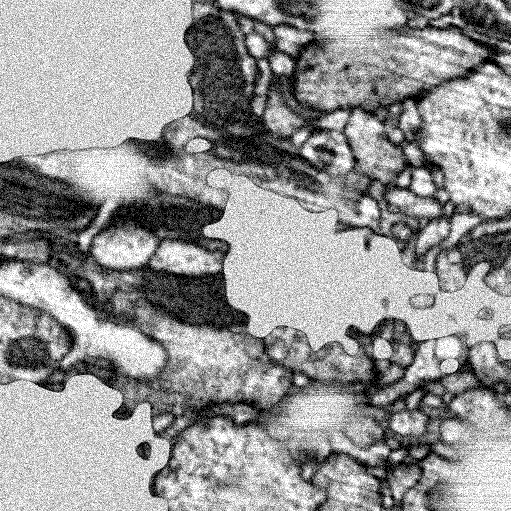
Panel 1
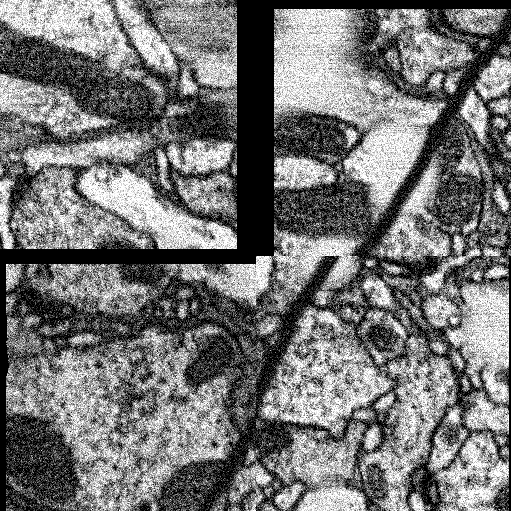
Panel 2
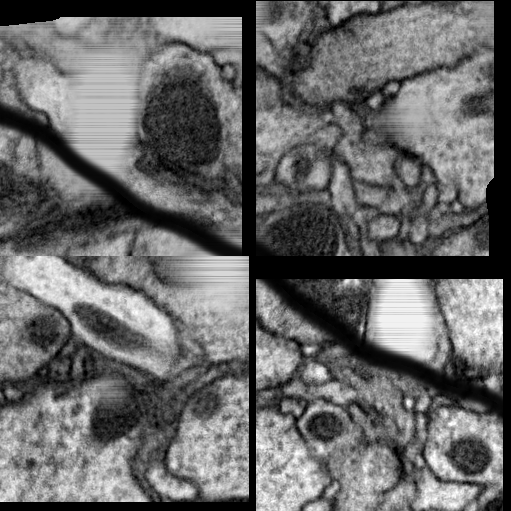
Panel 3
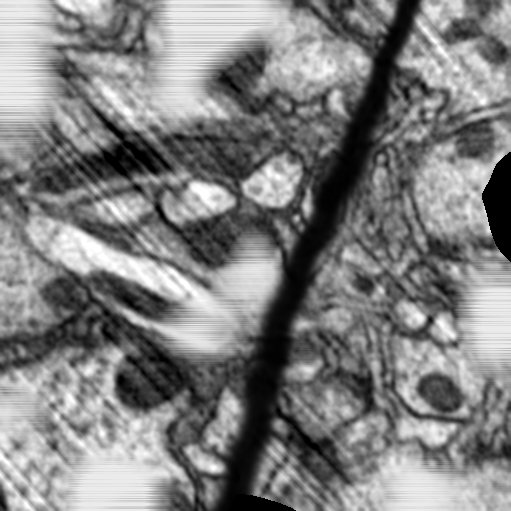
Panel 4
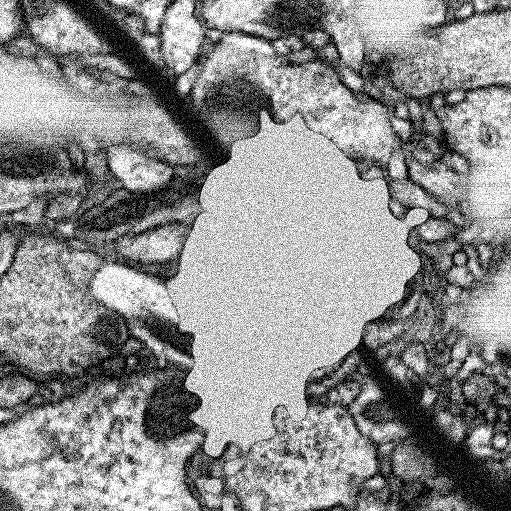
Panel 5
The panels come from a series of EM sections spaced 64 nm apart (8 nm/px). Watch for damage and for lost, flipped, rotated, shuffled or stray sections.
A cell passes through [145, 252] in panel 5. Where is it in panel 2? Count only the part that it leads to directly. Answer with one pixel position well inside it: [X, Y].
[201, 157]

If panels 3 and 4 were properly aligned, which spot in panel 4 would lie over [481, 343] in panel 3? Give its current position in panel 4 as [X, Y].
[450, 226]

